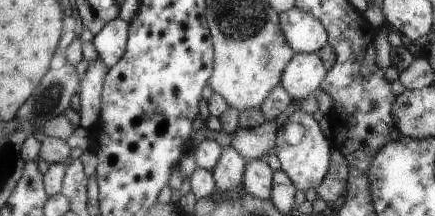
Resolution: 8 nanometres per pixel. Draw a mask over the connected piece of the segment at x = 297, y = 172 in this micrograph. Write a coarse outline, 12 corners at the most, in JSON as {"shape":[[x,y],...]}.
{"shape":[[301,110],[286,122],[305,129],[289,145],[283,128],[273,152],[296,189],[317,187],[333,149],[313,115]]}

